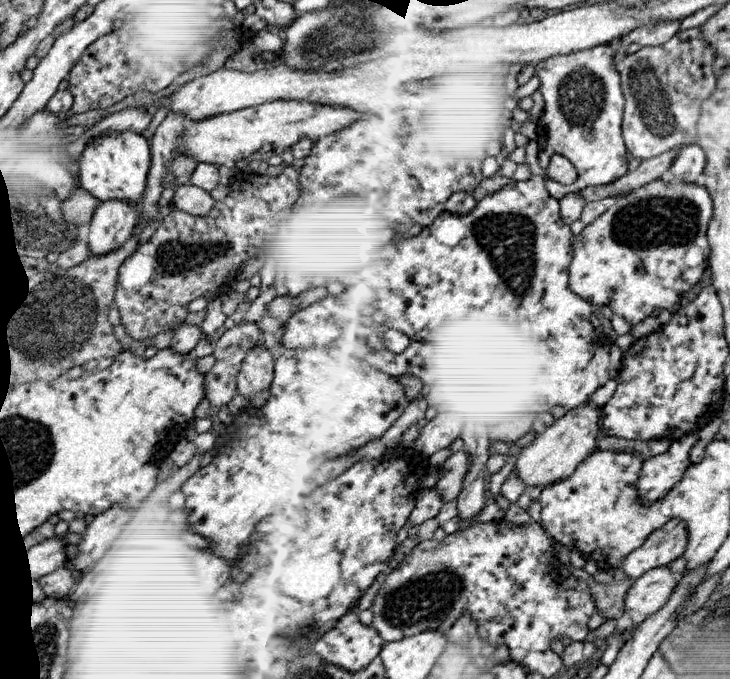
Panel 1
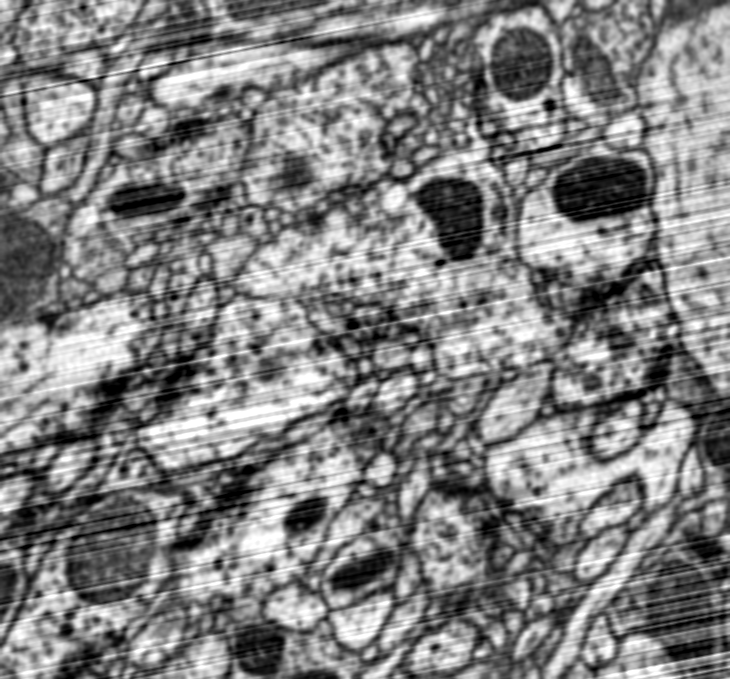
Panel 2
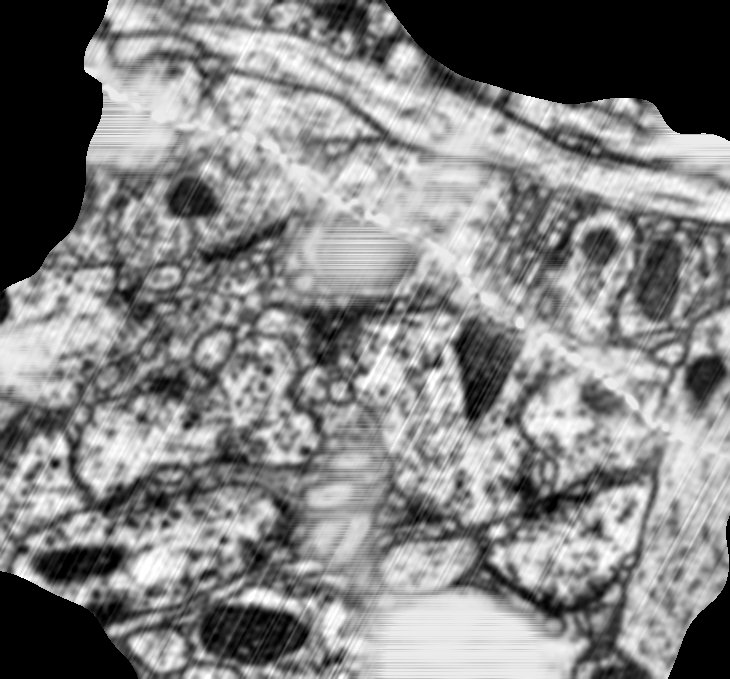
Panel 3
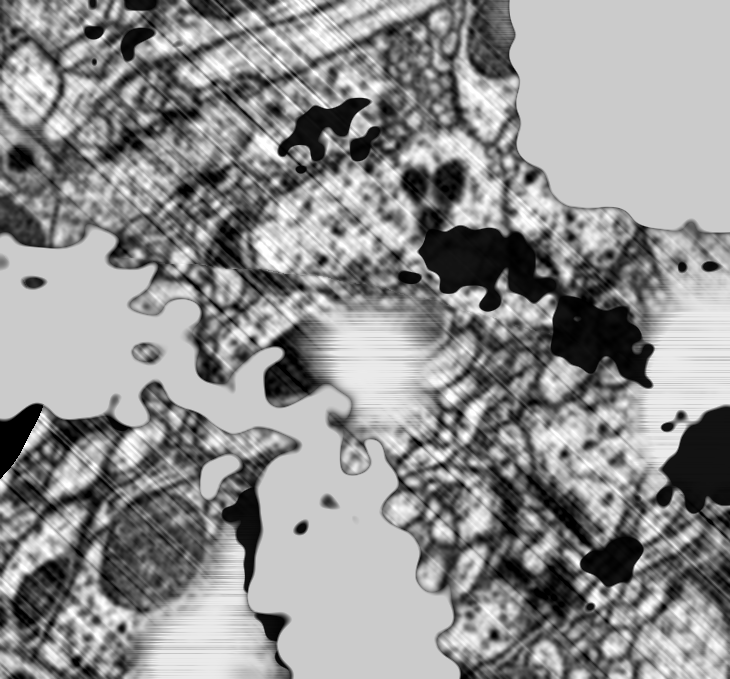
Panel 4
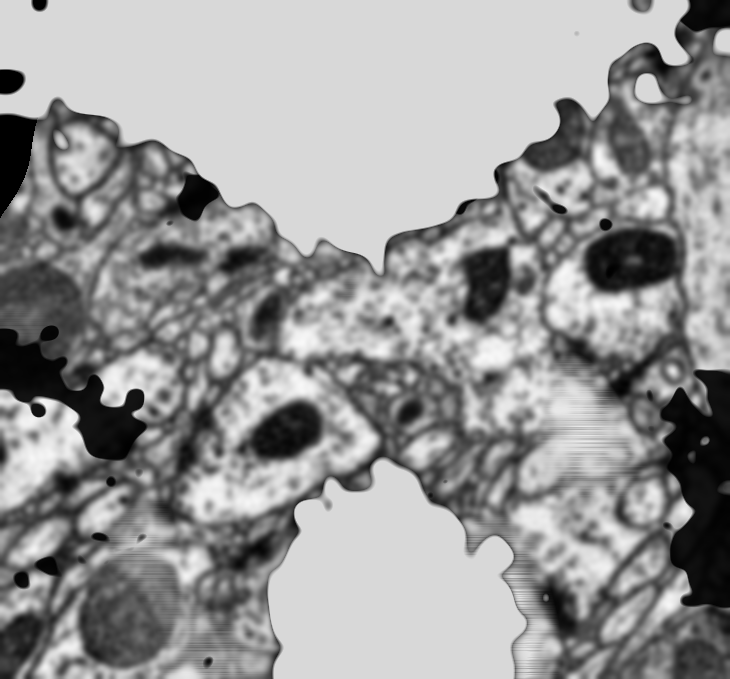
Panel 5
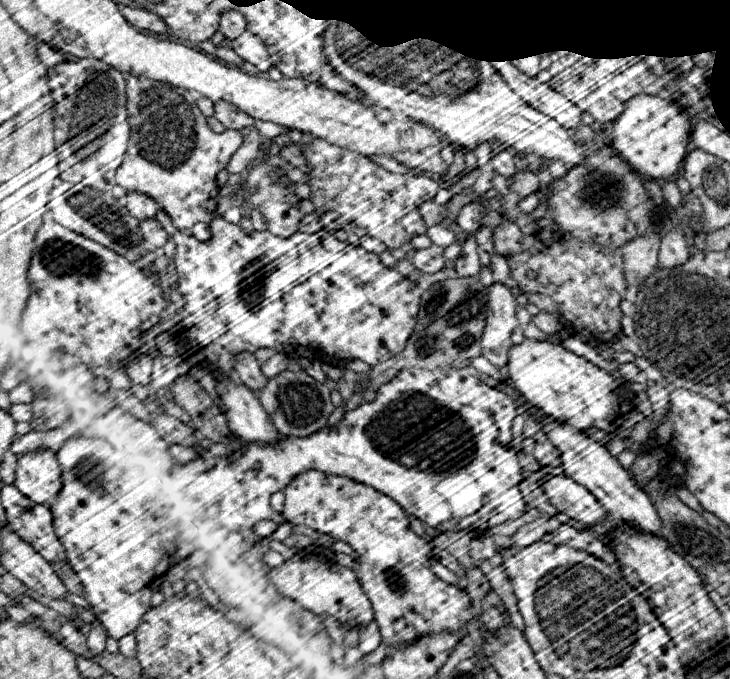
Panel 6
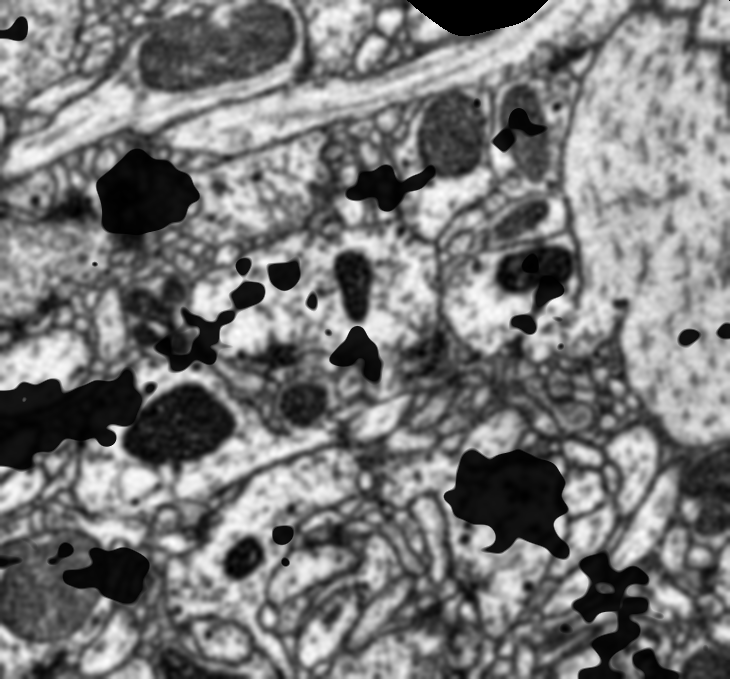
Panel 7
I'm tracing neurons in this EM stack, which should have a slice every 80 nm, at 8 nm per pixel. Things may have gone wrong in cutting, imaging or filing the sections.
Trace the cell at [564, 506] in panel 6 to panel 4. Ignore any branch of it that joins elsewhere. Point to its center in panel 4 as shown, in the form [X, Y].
[146, 438]

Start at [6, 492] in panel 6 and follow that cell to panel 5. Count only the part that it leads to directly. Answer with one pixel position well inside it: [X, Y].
[645, 566]

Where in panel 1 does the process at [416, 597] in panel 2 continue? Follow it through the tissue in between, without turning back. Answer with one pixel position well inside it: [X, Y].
[445, 675]

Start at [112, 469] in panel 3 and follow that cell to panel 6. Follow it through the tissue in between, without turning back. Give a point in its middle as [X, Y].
[437, 442]

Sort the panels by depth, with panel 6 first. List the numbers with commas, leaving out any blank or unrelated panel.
6, 7, 4, 5, 2, 1, 3

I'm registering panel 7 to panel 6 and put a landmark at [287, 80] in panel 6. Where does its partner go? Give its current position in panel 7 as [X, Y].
[334, 78]

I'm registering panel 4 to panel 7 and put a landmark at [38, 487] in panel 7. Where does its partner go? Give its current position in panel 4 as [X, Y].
[170, 434]

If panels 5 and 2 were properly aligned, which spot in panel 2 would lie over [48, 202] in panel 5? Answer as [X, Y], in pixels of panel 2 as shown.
[21, 146]

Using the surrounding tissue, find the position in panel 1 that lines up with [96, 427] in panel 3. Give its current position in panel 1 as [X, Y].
[188, 506]

